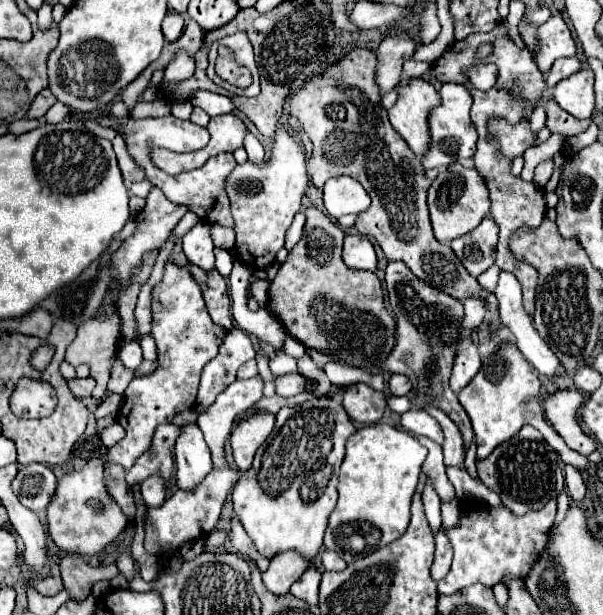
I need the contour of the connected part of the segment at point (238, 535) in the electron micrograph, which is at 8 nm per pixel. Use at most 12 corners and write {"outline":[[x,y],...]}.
{"outline":[[237,518],[231,520],[231,544],[261,572],[269,560],[253,548]]}

